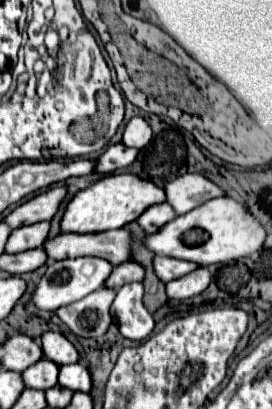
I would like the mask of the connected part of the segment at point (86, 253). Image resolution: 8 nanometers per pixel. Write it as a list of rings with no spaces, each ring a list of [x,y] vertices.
[[[114,229],[104,233],[62,233],[44,243],[48,257],[52,261],[58,259],[74,259],[74,257],[102,257],[112,265],[120,265],[132,259],[134,235],[128,229]]]

